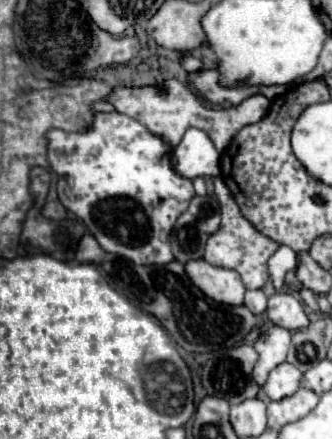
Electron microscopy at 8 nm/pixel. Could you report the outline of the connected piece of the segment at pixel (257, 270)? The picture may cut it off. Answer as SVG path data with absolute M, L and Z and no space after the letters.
M217 176L215 178L215 194L217 200L221 204L221 228L217 230L217 234L211 234L207 240L207 248L205 248L205 260L211 266L219 266L219 268L231 268L237 270L243 276L243 282L247 288L263 288L269 282L269 272L267 272L267 260L271 258L271 254L277 252L277 248L281 244L277 244L275 240L267 238L265 234L261 234L239 210L235 198L231 196L229 188L225 186L225 182Z

